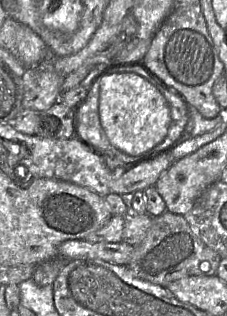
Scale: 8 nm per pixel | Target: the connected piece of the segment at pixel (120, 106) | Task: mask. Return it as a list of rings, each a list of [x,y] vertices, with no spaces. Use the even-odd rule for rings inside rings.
[[[113,72],[99,81],[98,115],[110,144],[118,150],[140,156],[166,137],[171,116],[169,105],[159,89],[145,77],[132,72]]]

